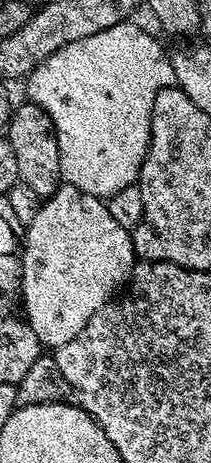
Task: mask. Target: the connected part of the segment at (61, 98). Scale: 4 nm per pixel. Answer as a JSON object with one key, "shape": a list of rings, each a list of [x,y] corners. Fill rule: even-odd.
{"shape":[[[130,20],[121,22],[104,32],[96,32],[96,36],[84,36],[84,40],[60,48],[40,63],[24,82],[25,97],[52,116],[58,133],[63,183],[103,200],[137,183],[150,143],[152,104],[161,90],[175,85],[174,63],[168,50],[166,54],[165,48],[148,31],[132,23]]]}

